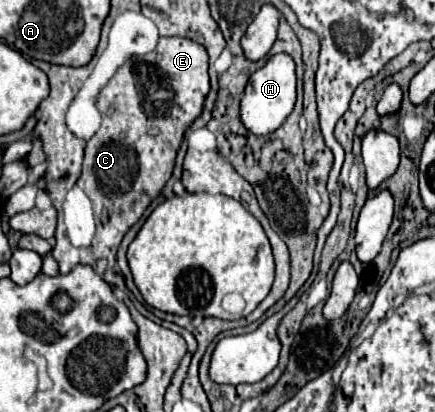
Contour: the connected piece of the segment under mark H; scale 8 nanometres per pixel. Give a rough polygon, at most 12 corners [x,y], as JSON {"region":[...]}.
{"region":[[275,54],[251,74],[241,120],[271,134],[295,106],[295,62]]}

